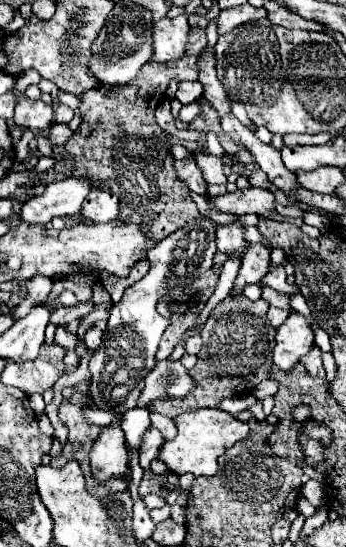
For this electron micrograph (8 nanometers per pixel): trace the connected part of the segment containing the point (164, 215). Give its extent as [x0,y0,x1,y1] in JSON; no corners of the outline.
[66,31,206,235]

